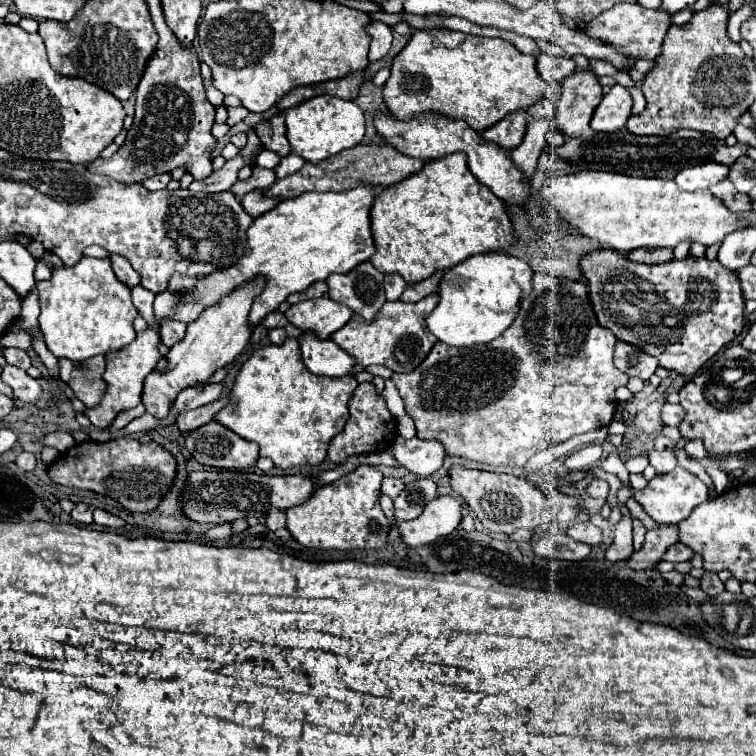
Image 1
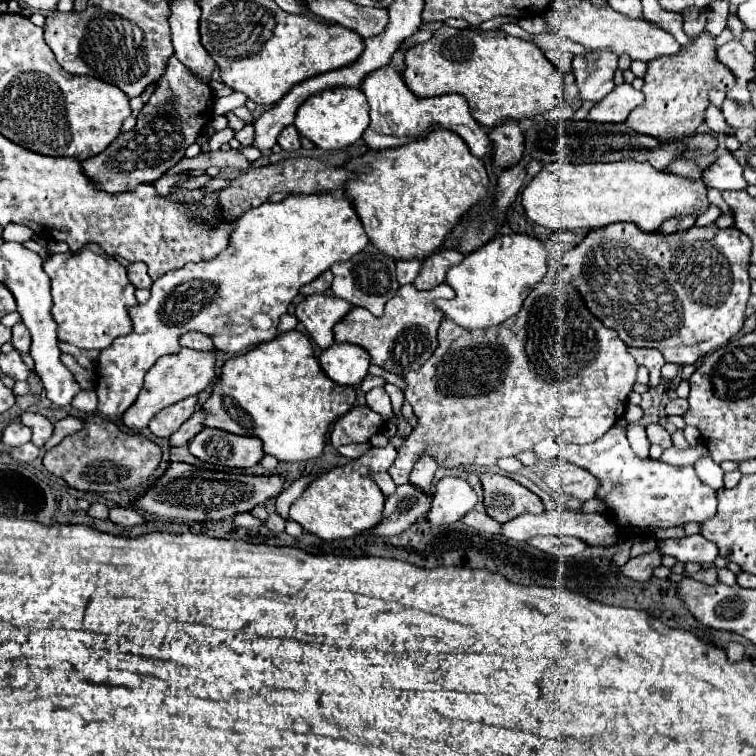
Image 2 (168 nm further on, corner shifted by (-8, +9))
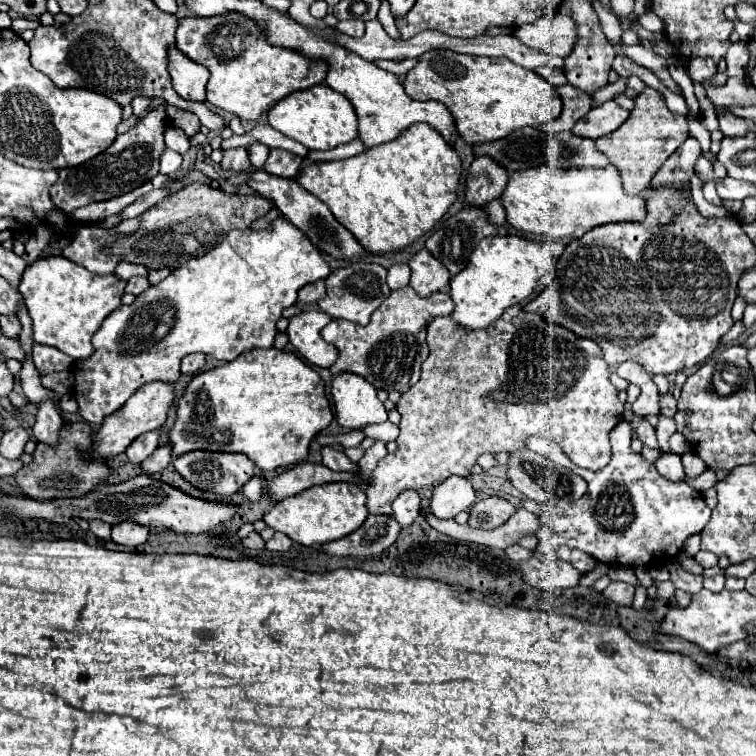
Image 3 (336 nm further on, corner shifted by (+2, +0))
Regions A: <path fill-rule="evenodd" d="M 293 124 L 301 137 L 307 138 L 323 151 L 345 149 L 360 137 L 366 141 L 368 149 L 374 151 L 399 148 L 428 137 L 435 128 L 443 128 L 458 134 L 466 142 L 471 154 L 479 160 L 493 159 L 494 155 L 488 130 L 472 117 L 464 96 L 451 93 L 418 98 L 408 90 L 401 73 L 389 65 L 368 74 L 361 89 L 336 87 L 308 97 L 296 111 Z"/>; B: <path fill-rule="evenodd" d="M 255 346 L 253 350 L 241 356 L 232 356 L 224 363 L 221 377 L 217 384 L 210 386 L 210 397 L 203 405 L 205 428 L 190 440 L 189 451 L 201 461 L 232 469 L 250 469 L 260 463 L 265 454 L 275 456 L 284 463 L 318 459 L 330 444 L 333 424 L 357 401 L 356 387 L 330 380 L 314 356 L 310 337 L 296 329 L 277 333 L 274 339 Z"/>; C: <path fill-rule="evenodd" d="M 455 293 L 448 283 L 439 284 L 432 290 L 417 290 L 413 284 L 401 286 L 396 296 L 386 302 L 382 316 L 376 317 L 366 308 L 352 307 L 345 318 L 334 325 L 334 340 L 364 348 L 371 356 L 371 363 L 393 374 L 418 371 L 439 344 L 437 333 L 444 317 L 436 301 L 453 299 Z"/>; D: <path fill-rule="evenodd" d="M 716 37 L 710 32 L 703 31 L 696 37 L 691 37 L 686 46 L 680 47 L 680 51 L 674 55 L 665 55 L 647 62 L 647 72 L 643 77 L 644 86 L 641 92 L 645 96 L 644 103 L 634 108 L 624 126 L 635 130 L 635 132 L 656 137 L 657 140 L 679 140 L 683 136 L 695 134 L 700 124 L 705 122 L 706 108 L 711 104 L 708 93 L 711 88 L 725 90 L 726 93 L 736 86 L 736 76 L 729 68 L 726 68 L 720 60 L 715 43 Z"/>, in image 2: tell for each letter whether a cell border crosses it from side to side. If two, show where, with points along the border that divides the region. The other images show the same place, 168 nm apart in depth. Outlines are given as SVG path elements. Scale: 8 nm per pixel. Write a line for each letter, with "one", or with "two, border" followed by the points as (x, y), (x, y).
A: two, border (361, 89), (367, 100), (369, 118), (369, 123), (363, 131), (363, 136)
B: two, border (205, 427), (210, 426), (235, 434), (252, 435), (262, 442), (262, 448), (265, 453)
C: one
D: one

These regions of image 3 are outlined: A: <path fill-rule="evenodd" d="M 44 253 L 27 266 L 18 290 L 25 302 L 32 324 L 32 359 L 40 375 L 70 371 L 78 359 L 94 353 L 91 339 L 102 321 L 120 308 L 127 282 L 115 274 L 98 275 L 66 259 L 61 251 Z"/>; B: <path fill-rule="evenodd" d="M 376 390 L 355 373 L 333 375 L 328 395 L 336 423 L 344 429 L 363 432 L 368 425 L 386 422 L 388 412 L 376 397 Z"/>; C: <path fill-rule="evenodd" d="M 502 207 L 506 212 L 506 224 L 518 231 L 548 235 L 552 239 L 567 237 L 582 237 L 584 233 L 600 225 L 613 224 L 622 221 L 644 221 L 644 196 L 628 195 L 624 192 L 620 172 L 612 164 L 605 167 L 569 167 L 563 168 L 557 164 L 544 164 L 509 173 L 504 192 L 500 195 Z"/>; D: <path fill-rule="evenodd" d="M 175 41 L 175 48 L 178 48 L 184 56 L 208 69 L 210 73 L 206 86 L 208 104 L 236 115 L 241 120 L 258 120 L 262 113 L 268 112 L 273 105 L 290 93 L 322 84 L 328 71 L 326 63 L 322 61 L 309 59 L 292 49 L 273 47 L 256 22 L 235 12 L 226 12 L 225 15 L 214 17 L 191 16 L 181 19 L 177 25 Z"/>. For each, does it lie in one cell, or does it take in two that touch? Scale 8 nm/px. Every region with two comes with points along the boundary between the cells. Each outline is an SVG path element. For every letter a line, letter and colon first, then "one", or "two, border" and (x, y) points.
A: two, border (34, 342), (54, 346), (75, 359)
B: one
C: one
D: one

